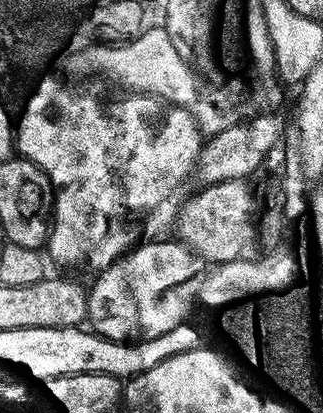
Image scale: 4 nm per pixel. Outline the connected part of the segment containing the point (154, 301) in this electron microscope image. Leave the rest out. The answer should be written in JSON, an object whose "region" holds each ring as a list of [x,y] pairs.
{"region":[[[181,241],[146,242],[150,243],[139,242],[110,266],[101,268],[97,272],[98,280],[89,284],[86,318],[94,334],[118,343],[151,339],[168,333],[168,329],[176,329],[176,325],[191,318],[190,310],[198,303],[207,264]]]}

